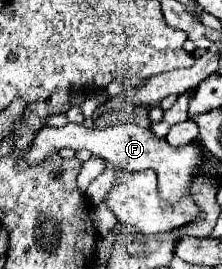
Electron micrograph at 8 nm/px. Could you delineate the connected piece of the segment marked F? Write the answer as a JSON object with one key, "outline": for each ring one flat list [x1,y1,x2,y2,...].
{"outline":[[65,124,63,128,55,128,55,126,45,126,41,128,31,146,27,148,27,152,23,154,25,162,31,164,39,164,45,158,49,158,51,154,59,152,61,148,73,148,73,150,89,150,93,156,119,166,127,172,139,172,139,170,155,170,155,174,159,176,159,190,161,196,167,202,177,202,177,198,181,198,181,194,185,194,185,190,189,190,191,180,193,180,193,170,197,170,197,162,201,162,201,152,197,146,189,144,189,146,181,146,181,148,173,148,165,142,165,138,157,138,149,128,141,128,137,124,117,124,105,130,95,130,95,128,87,128,83,124]]}

